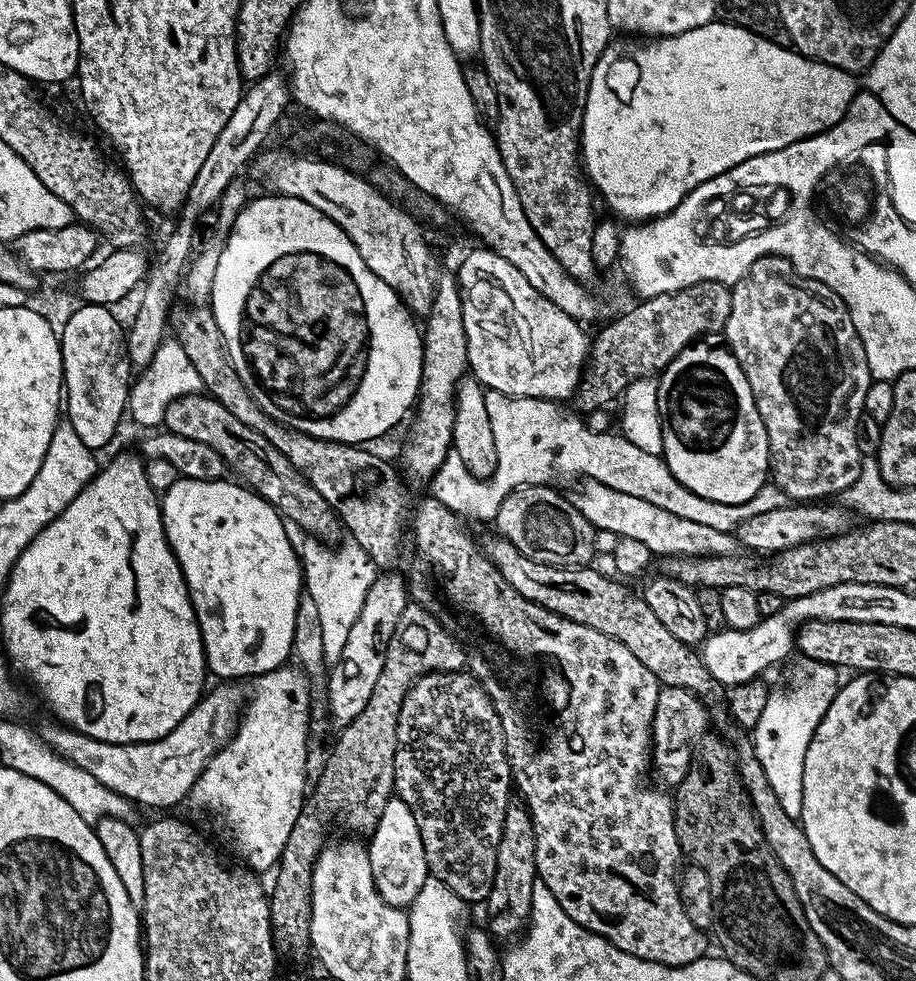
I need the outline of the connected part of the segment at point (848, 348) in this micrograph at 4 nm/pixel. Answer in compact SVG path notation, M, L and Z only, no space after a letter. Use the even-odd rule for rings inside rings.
M781 256L758 258L754 266L750 266L747 274L736 284L731 285L732 301L730 302L730 318L726 318L726 326L722 330L723 339L731 348L734 358L742 366L742 374L746 374L746 382L750 382L750 390L756 399L758 414L762 414L762 422L768 435L768 459L770 476L777 488L781 488L785 497L794 502L820 502L825 498L839 497L858 478L860 473L861 454L855 442L855 427L859 416L864 412L866 390L871 386L872 372L866 362L866 350L862 346L862 338L858 338L858 330L854 330L854 322L850 318L848 308L825 284L815 284L796 275L794 266Z

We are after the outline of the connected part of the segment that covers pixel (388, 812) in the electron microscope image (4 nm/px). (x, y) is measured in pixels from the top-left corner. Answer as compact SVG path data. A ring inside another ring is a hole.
M399 798L386 802L386 810L382 810L382 818L378 818L378 826L370 834L366 847L378 894L382 894L382 898L390 906L407 909L414 902L414 898L418 898L422 882L426 882L430 873L418 822L414 822L414 814L410 806L406 806L406 802Z

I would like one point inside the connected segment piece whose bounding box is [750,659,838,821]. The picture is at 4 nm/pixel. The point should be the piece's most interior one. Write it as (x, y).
(787, 726)

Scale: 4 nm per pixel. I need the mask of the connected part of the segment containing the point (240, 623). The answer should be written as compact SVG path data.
M179 478L172 486L162 493L160 500L160 513L164 519L164 533L168 539L168 545L172 547L172 553L180 564L184 575L184 581L188 587L188 593L192 599L192 605L196 611L196 621L202 634L204 643L204 657L208 663L208 672L220 677L224 682L240 682L243 676L255 678L273 672L275 668L285 667L293 655L292 643L294 642L294 620L298 614L298 602L302 595L302 561L298 555L297 545L292 545L288 537L289 529L283 516L277 512L276 507L268 500L263 500L255 490L243 483L231 484L231 479L221 480L192 480Z

